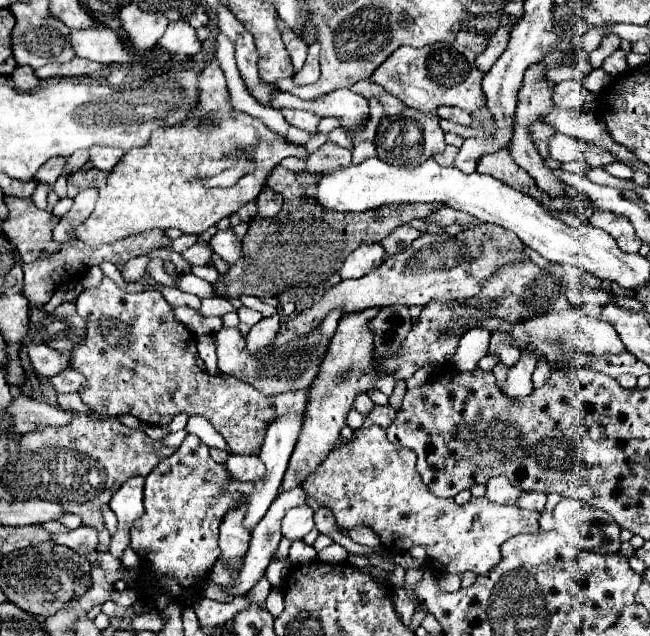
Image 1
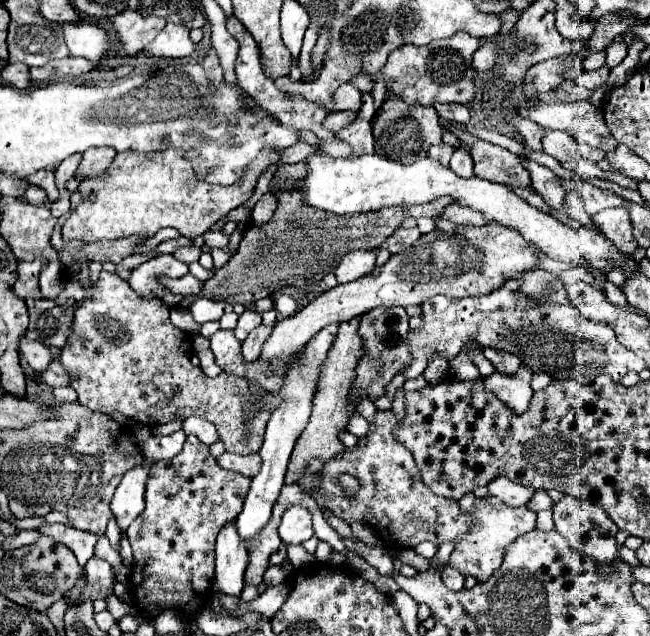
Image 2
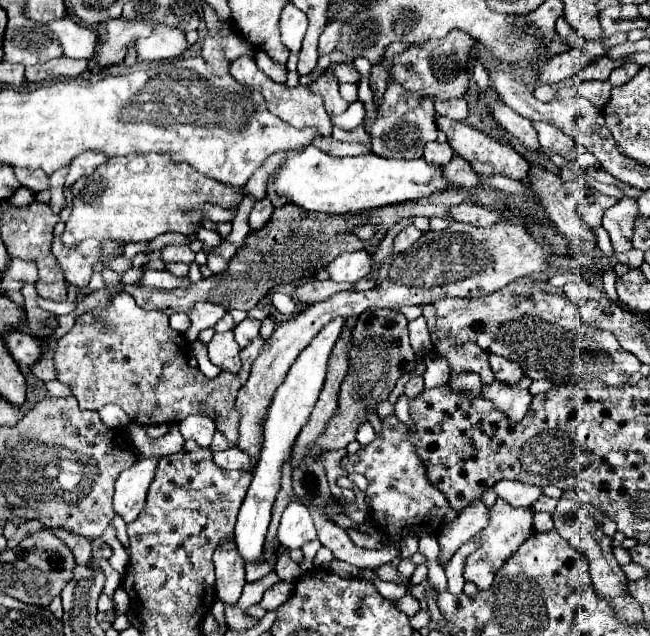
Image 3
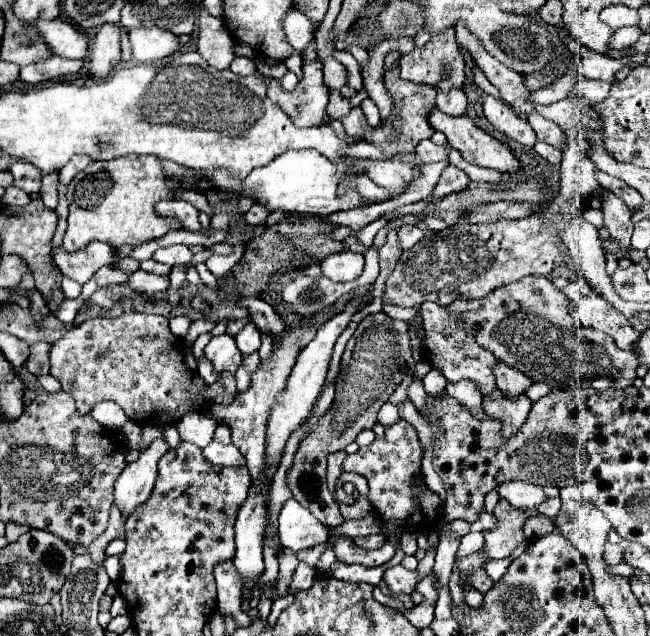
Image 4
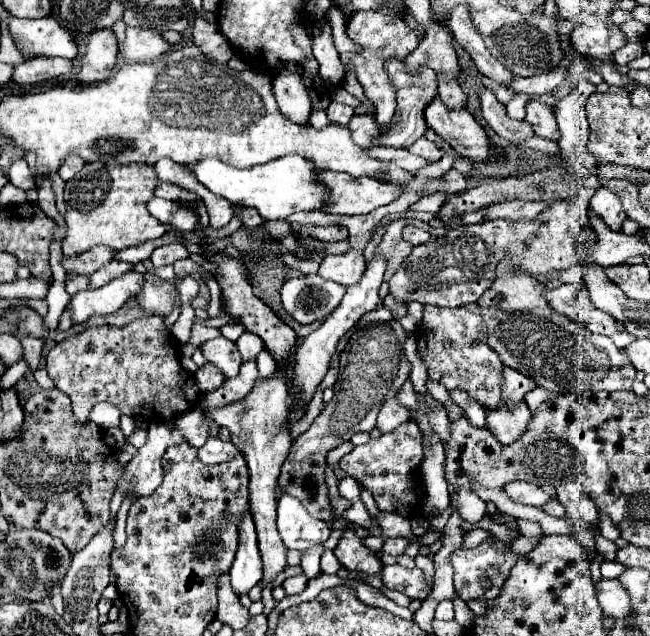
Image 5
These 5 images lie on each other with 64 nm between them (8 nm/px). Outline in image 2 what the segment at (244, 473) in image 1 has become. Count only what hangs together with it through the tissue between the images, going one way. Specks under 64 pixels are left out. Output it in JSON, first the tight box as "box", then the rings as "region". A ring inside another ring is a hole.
{"box":[216,452,260,478],"region":[[[224,452],[216,462],[226,470],[234,470],[234,472],[240,472],[240,474],[250,476],[250,478],[260,470],[260,456],[258,454],[240,456],[240,454]]]}

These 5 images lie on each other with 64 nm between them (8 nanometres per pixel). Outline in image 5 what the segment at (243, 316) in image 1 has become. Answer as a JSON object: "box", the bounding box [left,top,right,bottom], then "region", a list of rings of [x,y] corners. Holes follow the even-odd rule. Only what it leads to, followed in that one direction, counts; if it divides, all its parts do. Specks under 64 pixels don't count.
{"box":[236,332,262,360],"region":[[[244,332],[238,342],[236,342],[240,354],[242,354],[242,360],[254,360],[258,356],[258,352],[262,350],[262,344],[260,344],[260,338],[258,336],[252,336],[248,332]]]}

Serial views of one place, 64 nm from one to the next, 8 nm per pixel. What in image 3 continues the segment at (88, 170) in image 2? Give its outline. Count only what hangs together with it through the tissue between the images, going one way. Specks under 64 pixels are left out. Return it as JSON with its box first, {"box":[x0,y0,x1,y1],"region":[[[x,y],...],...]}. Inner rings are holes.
{"box":[66,152,108,186],"region":[[[84,152],[84,154],[76,156],[70,162],[70,168],[68,168],[68,174],[66,174],[66,186],[72,186],[84,174],[92,174],[94,168],[98,168],[106,160],[108,160],[108,156],[102,156],[102,154],[96,154],[96,152]]]}

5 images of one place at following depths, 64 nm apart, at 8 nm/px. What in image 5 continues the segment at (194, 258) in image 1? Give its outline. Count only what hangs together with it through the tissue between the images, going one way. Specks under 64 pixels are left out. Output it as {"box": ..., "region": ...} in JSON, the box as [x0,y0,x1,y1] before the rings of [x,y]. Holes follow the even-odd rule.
{"box":[150,242,188,268],"region":[[[172,242],[172,244],[164,244],[164,246],[156,248],[150,258],[152,258],[154,268],[160,268],[166,264],[174,264],[180,258],[188,258],[188,250],[180,242]]]}

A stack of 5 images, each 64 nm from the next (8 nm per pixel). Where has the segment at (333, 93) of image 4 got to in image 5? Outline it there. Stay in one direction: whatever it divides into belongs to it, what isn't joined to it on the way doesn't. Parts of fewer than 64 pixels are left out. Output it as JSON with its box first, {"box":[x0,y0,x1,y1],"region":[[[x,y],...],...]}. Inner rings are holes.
{"box":[326,104,354,126],"region":[[[330,104],[326,108],[326,112],[328,112],[328,120],[334,124],[340,124],[340,126],[348,126],[350,118],[354,116],[354,110],[346,104]]]}

